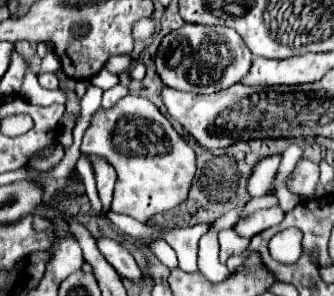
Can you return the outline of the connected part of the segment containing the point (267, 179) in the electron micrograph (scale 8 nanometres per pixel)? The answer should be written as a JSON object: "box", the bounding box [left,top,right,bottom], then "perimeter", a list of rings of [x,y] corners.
{"box":[246,154,282,198],"perimeter":[[[274,154],[274,156],[260,158],[254,164],[254,168],[248,176],[248,182],[246,182],[246,192],[250,198],[260,198],[260,196],[274,192],[280,160],[282,160],[282,154]]]}

